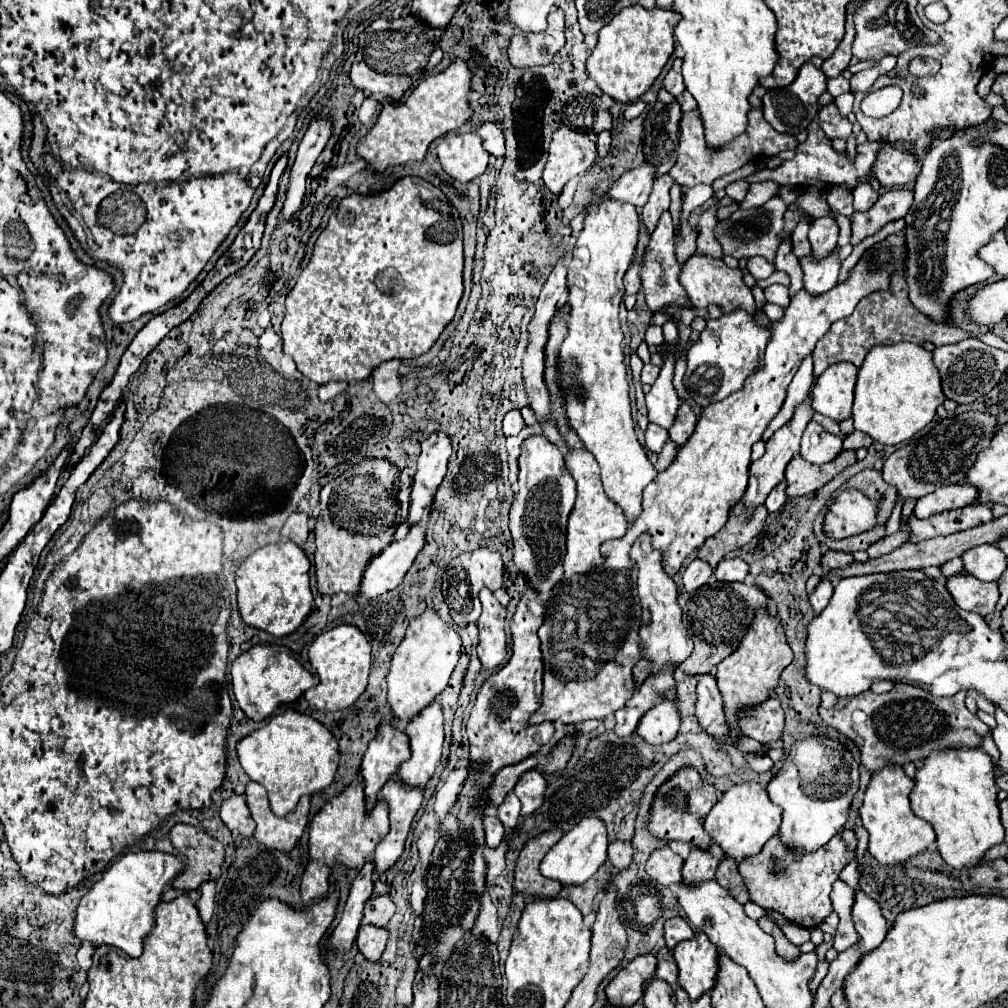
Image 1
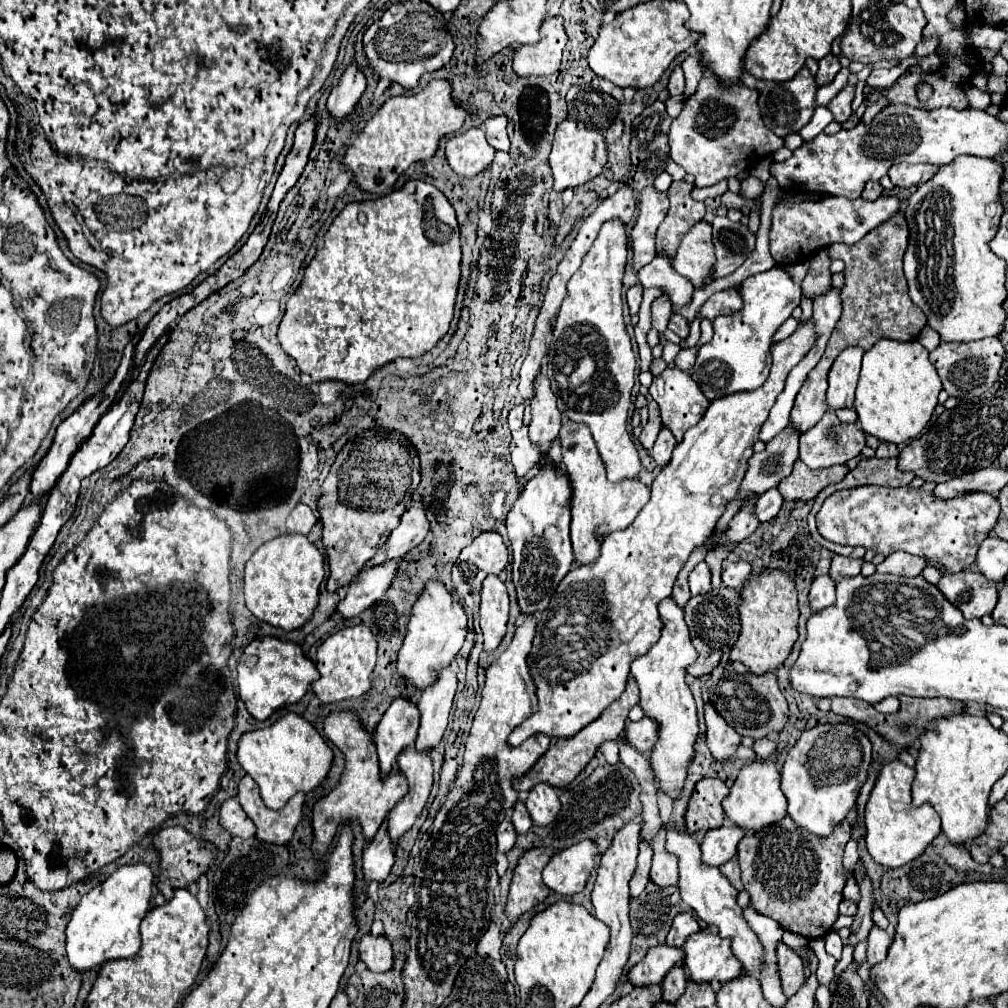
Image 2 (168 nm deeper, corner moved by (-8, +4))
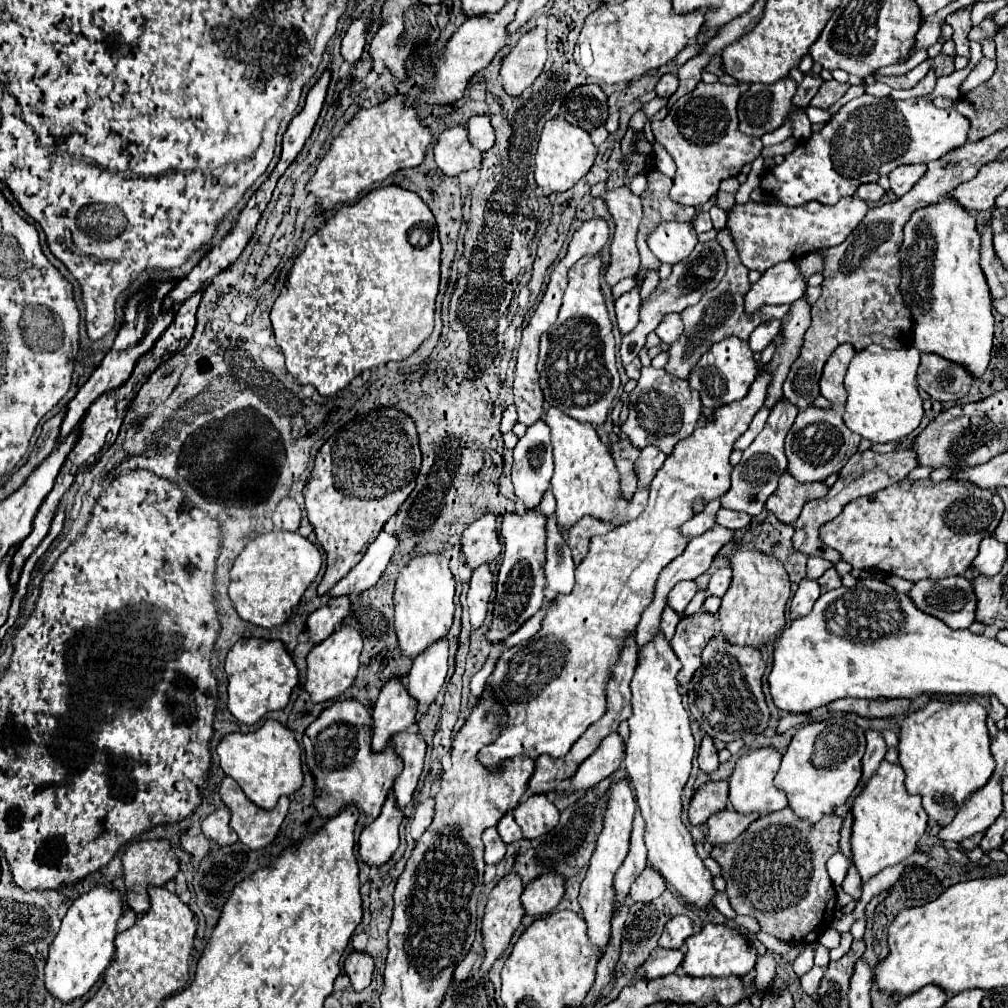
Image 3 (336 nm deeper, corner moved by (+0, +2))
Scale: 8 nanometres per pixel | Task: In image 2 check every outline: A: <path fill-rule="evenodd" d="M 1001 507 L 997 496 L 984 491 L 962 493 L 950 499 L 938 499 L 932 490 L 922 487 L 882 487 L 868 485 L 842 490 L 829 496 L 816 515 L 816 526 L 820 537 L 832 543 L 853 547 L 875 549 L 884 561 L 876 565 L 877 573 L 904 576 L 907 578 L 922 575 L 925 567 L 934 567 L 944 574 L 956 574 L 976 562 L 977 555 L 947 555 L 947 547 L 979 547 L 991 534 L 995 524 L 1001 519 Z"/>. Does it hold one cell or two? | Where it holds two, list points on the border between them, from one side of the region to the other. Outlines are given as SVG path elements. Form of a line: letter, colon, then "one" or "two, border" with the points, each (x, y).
A: two, border (884, 558), (892, 552), (901, 550), (922, 557), (927, 565)

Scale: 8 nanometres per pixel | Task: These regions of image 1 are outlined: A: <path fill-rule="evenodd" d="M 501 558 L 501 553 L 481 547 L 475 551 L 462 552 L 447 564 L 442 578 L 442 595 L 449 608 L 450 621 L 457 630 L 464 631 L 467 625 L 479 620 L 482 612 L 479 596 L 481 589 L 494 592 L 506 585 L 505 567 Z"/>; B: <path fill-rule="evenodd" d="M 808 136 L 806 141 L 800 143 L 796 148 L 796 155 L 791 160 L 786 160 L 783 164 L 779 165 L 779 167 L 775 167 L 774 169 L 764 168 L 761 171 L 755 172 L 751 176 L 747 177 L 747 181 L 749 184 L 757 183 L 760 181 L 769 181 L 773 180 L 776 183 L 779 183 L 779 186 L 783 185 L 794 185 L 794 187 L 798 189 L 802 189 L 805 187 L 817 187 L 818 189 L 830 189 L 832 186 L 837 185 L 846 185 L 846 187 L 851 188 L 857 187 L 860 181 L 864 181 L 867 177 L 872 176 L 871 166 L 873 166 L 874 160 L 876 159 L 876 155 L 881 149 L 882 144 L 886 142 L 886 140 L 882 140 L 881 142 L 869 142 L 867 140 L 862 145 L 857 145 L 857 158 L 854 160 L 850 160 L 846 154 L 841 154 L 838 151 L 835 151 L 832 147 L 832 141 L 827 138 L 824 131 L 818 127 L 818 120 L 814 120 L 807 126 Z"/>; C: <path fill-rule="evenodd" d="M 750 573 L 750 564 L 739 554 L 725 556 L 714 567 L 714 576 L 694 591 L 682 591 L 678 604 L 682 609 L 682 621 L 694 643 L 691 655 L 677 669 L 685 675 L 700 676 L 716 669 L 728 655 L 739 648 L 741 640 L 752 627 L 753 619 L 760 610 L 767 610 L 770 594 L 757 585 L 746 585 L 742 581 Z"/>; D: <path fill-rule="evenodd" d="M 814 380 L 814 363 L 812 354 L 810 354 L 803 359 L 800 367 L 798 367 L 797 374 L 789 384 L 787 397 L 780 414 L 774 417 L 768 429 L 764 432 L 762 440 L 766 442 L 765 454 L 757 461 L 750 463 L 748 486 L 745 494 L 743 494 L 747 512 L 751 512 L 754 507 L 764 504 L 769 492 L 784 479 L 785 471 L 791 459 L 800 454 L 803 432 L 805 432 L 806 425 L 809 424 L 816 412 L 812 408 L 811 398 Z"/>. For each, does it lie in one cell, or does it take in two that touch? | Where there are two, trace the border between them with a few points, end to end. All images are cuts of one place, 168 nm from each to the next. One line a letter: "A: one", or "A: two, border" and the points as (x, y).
A: one
B: one
C: two, border (713, 579), (727, 581), (741, 582)
D: two, border (810, 397), (806, 397), (788, 421), (781, 425), (765, 441)

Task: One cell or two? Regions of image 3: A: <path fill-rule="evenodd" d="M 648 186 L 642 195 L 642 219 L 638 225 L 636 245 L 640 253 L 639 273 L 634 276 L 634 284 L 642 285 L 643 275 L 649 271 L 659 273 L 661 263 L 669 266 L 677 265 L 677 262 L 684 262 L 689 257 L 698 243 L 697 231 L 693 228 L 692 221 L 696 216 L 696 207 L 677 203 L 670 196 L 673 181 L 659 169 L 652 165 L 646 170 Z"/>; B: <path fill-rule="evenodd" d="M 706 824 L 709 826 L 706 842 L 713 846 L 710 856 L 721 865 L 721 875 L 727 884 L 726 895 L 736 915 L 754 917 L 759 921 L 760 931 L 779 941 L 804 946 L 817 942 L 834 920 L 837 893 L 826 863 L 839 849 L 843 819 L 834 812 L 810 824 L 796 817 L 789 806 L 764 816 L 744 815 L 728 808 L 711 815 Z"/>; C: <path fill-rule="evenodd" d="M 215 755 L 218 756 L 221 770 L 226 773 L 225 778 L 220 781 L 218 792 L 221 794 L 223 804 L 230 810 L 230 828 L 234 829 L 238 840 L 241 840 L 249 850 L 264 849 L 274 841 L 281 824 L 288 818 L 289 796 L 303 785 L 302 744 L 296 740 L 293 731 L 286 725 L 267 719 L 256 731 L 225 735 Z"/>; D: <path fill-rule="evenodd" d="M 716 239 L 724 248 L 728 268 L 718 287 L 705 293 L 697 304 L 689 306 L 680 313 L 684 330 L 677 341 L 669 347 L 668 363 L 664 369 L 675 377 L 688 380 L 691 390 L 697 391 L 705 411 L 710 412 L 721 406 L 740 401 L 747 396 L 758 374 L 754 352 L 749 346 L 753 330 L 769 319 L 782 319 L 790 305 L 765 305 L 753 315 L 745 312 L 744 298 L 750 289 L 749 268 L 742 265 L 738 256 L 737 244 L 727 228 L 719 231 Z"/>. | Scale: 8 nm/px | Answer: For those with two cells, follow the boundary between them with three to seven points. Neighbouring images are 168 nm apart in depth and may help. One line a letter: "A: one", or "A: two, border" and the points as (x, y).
A: two, border (691, 222), (681, 220), (663, 221), (646, 238), (649, 250), (661, 262)
B: two, border (759, 816), (730, 842), (713, 846)
C: two, border (226, 776), (230, 776), (244, 793), (262, 808), (271, 809), (282, 795), (288, 796)
D: two, border (747, 340), (736, 335), (725, 336), (717, 340), (692, 367), (688, 379)

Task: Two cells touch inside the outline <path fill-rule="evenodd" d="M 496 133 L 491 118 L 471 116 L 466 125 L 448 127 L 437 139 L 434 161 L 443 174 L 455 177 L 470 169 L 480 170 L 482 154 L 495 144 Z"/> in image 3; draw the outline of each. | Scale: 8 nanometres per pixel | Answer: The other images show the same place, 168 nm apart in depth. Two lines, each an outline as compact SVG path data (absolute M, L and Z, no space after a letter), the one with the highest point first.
M487 114L471 116L465 126L470 143L479 151L484 153L492 149L496 141L496 133Z
M464 125L448 127L439 135L434 146L434 161L448 177L481 168L483 153L470 143Z

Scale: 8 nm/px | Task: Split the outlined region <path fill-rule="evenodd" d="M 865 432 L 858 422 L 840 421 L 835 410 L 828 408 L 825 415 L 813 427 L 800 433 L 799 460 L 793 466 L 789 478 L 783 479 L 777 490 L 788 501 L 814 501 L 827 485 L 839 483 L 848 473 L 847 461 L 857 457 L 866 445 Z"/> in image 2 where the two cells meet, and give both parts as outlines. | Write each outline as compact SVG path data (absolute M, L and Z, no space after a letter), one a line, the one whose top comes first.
M828 408L828 411L825 412L818 423L800 433L799 460L805 463L805 466L814 470L844 465L853 457L857 457L863 447L866 446L865 444L865 432L862 431L858 422L840 421L835 410Z
M797 460L789 478L783 479L777 486L777 490L783 499L788 501L814 501L818 493L827 485L839 483L848 473L847 466L836 465L821 470L814 470L801 460Z

